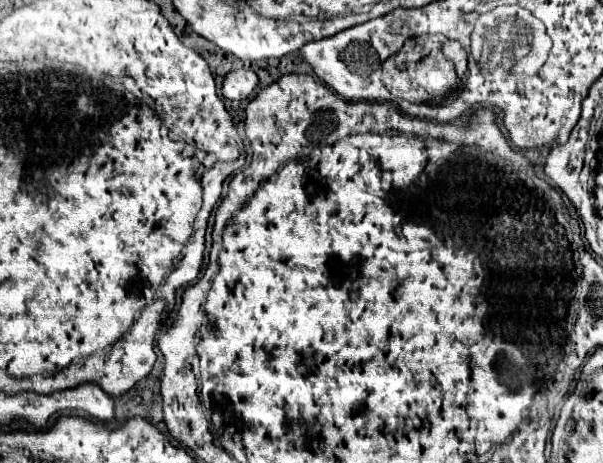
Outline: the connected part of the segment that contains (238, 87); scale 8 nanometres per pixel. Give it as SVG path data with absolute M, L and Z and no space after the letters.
M242 69L242 71L230 71L224 79L224 87L222 87L222 95L226 99L232 101L240 101L250 97L250 93L256 89L258 85L258 75L250 69Z

